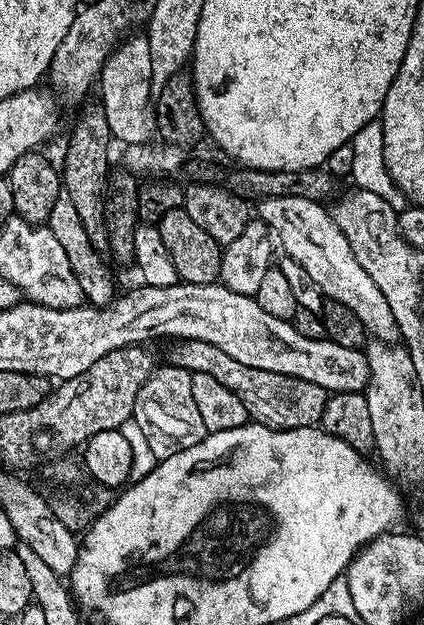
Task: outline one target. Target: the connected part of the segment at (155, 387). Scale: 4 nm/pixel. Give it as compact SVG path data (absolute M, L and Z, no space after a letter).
M170 363L163 365L162 369L161 366L154 368L147 383L143 383L135 399L132 419L139 423L143 436L158 459L195 447L195 443L202 441L207 432L203 415L199 415L199 407L195 407L195 395L191 395L193 373Z

